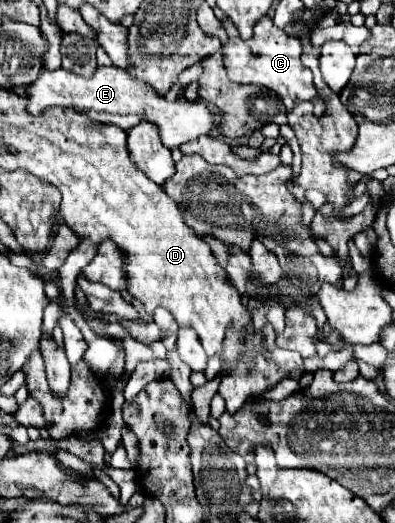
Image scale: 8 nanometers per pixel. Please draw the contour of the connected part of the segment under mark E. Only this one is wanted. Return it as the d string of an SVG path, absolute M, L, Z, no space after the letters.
M99 67L91 79L79 77L71 71L43 71L35 83L27 87L27 111L31 115L41 113L47 105L63 105L73 107L79 113L85 113L93 121L113 123L121 129L131 129L139 125L139 121L149 121L159 127L159 135L165 147L173 149L181 143L197 139L201 135L211 135L215 131L215 115L199 101L199 103L177 103L159 97L149 85L129 75L119 67Z

